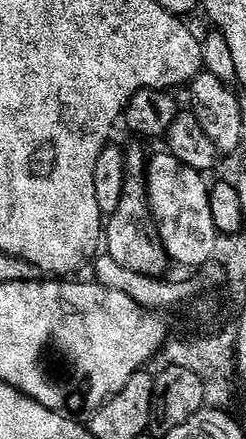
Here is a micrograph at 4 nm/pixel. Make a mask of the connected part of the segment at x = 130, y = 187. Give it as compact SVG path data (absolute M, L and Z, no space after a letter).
M134 146L125 151L123 198L116 207L116 212L108 217L104 226L104 250L120 264L120 268L129 268L132 272L140 272L149 278L162 278L165 270L172 266L162 237L158 235L158 227L154 225L154 214L146 196L146 167L148 154L140 147Z

